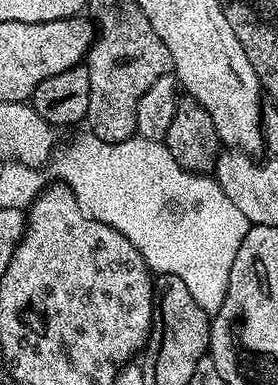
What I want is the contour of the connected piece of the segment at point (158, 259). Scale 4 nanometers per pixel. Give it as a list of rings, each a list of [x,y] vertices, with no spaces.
[[[85,134],[80,136],[68,149],[64,152],[64,157],[60,161],[57,159],[56,172],[61,176],[63,183],[71,188],[72,193],[76,196],[76,200],[83,206],[84,211],[88,213],[92,219],[102,222],[106,226],[110,226],[114,230],[118,230],[129,242],[137,248],[142,254],[144,261],[148,263],[149,269],[156,274],[174,274],[178,278],[182,278],[182,282],[186,282],[186,286],[190,286],[190,294],[194,294],[194,302],[198,302],[198,306],[202,306],[202,310],[206,310],[209,314],[215,314],[222,306],[222,302],[228,293],[228,283],[230,282],[230,266],[234,266],[234,254],[238,254],[238,246],[242,246],[242,238],[246,238],[250,223],[243,216],[241,210],[234,206],[234,202],[223,193],[216,180],[208,174],[197,174],[188,172],[182,166],[178,166],[178,162],[174,162],[174,154],[170,154],[170,150],[159,140],[144,140],[141,136],[135,135],[130,140],[123,140],[117,144],[108,144],[104,140],[99,140],[97,136]]]

